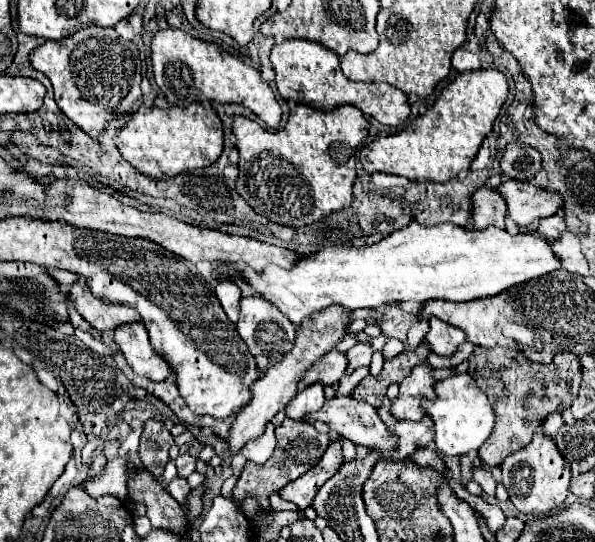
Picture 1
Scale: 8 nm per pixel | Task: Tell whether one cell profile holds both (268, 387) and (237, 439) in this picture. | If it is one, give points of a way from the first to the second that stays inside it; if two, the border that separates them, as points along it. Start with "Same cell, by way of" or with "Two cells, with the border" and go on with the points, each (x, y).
Same cell, by way of (237, 436)

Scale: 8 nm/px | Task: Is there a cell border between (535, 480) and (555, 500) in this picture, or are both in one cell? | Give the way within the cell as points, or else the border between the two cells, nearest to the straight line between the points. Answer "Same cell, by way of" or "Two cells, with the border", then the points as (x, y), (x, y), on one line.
Same cell, by way of (550, 486)

